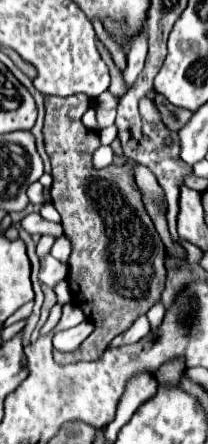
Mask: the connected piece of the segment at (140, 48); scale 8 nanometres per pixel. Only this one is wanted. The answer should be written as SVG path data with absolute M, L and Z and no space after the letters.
M142 31L140 35L136 35L132 41L130 41L130 49L128 49L128 65L122 73L124 77L124 83L128 87L134 85L134 81L138 79L138 75L142 73L144 69L144 59L146 59L146 51L148 51L148 35L146 31Z

